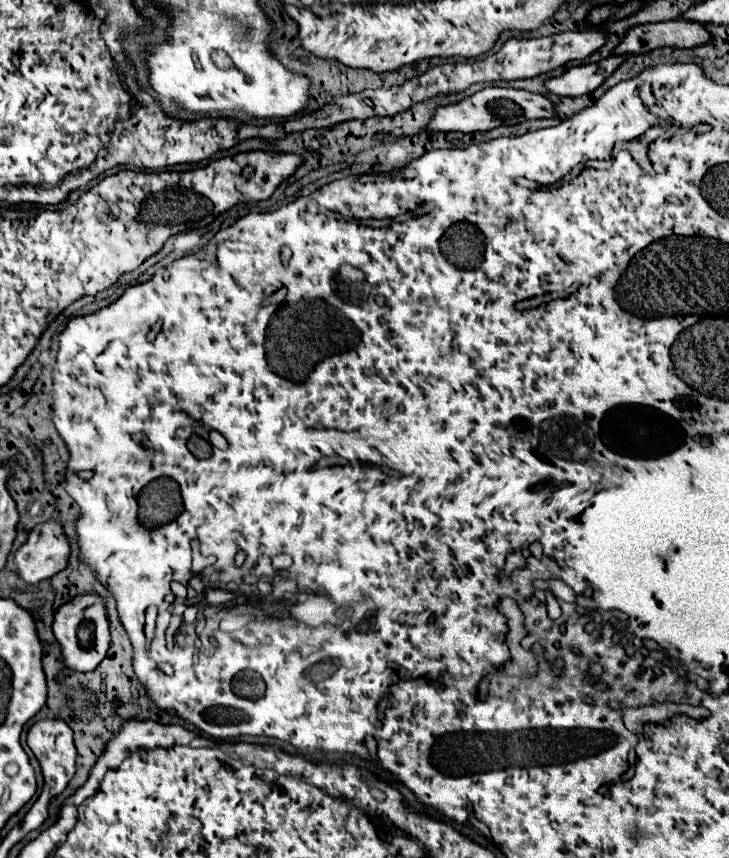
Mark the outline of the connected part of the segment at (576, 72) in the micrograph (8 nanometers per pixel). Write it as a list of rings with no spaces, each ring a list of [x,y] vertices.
[[[608,56],[606,60],[600,60],[596,64],[586,64],[586,66],[576,66],[566,70],[564,74],[550,78],[546,82],[546,88],[556,94],[556,96],[582,96],[594,92],[622,62],[626,60],[624,56]]]

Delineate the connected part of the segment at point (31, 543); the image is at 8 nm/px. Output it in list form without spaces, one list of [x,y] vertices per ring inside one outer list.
[[[56,520],[36,524],[20,550],[14,554],[18,574],[28,584],[52,578],[68,566],[70,542]]]

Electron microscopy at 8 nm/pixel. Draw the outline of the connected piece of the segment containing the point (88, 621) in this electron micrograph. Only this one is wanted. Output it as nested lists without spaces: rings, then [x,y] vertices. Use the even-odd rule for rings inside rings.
[[[82,594],[62,604],[54,616],[54,636],[62,646],[64,664],[78,672],[94,670],[110,648],[110,620],[106,602],[98,594]]]

